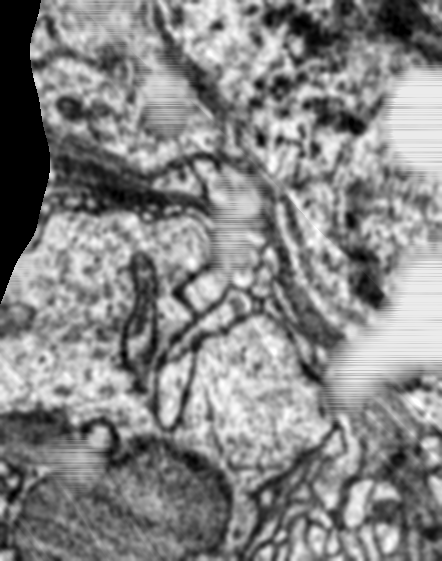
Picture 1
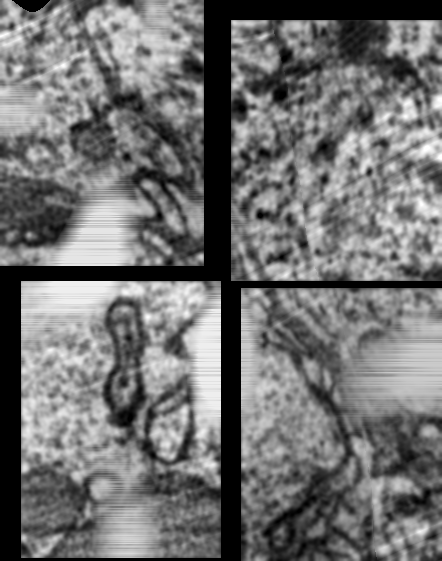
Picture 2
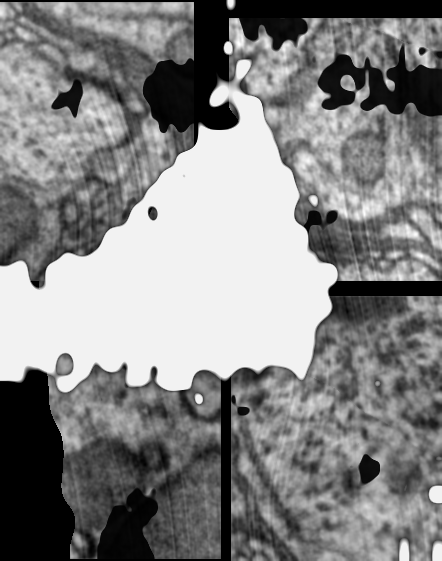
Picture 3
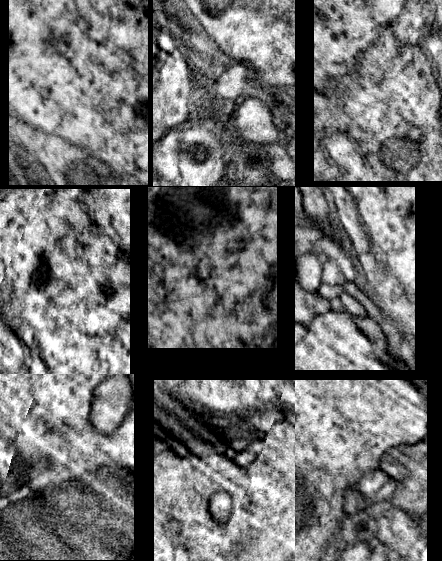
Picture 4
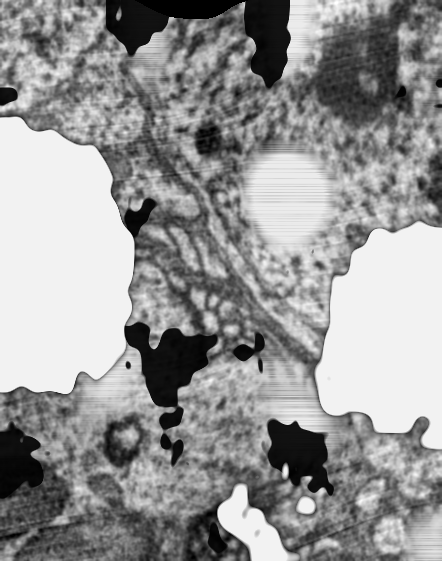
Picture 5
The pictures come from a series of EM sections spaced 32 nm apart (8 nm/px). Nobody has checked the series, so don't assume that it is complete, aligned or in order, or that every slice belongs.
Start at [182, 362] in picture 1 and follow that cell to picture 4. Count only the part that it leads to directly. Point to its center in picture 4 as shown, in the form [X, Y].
[108, 414]

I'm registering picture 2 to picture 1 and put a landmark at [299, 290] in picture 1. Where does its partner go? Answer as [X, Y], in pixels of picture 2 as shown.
[293, 315]

